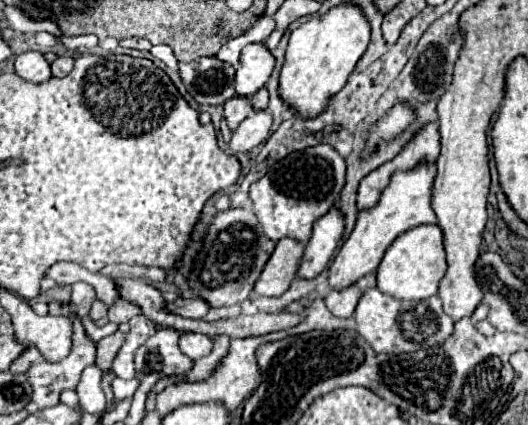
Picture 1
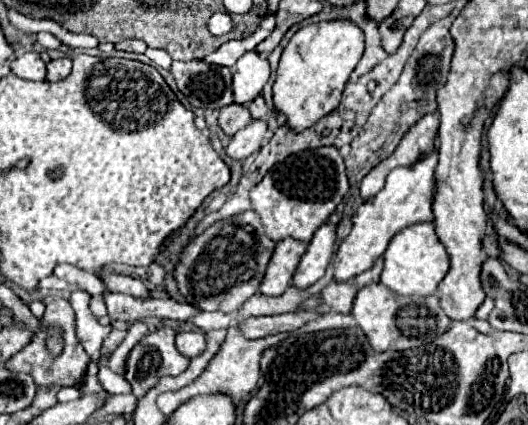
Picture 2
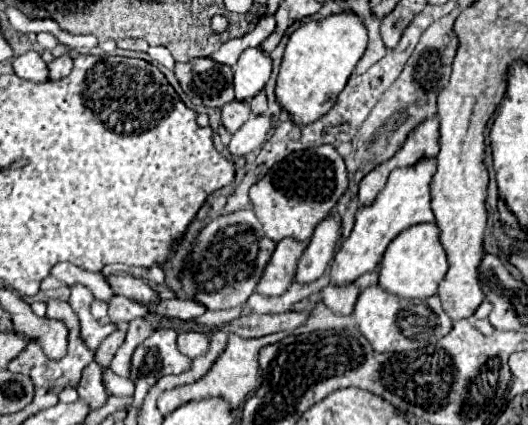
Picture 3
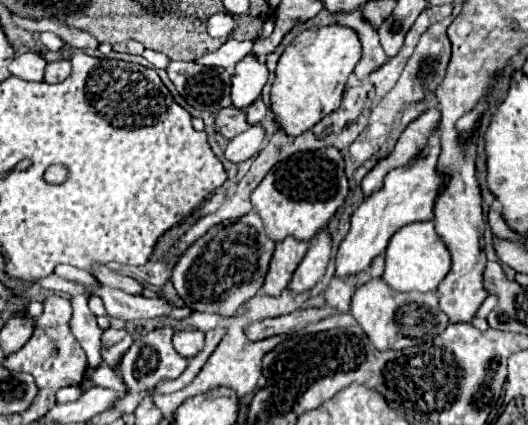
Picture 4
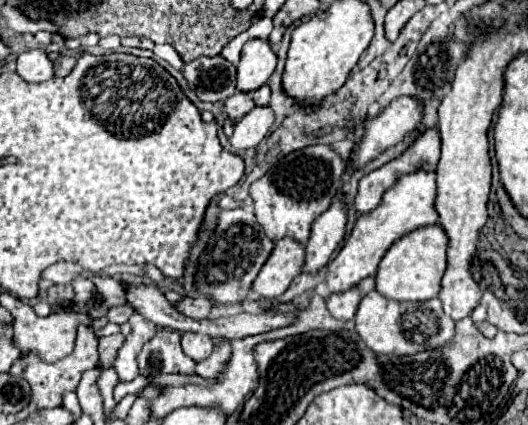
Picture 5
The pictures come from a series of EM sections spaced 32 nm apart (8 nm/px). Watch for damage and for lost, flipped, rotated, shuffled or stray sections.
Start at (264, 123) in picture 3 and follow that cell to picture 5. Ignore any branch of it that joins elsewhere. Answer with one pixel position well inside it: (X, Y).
(251, 131)

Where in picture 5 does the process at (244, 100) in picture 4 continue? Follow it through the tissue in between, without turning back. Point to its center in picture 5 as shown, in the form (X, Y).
(258, 60)

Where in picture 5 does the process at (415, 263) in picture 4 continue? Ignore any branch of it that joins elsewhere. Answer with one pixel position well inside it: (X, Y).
(412, 271)

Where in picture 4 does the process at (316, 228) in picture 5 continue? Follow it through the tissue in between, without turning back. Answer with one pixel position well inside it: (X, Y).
(313, 267)

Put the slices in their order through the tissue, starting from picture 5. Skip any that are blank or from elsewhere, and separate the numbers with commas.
5, 1, 3, 2, 4

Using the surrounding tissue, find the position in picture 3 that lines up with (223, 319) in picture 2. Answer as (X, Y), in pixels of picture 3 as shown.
(223, 319)

